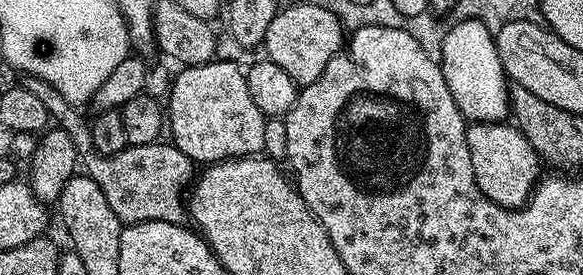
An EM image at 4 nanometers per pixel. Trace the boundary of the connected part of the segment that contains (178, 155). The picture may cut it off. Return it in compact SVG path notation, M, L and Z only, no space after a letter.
M24 76L21 87L29 90L41 99L51 119L57 127L66 130L66 134L74 143L77 159L88 175L102 187L102 194L110 205L110 210L118 215L121 225L141 224L148 221L166 221L171 224L181 224L186 218L185 194L193 181L196 166L188 156L182 154L176 145L159 140L143 146L128 145L118 154L102 155L93 145L93 136L89 121L79 113L75 105L71 104L37 76Z

